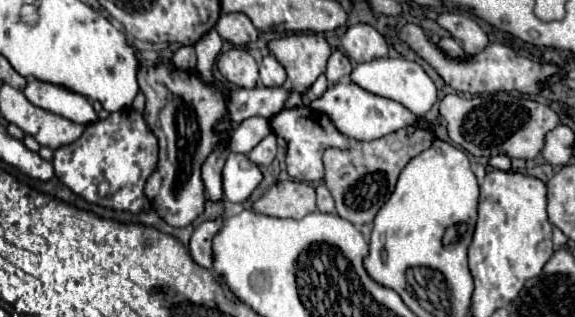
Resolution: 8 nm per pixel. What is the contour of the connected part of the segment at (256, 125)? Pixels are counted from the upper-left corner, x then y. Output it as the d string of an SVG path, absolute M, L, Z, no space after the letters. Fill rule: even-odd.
M246 118L242 124L238 124L230 136L230 150L248 154L262 138L270 134L270 124L266 118Z

